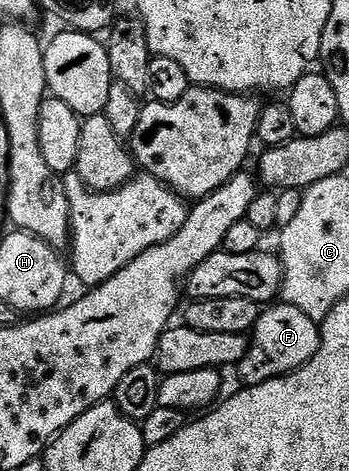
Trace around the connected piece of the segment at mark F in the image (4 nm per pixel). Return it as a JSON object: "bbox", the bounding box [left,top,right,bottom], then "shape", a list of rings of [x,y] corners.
{"bbox":[238,303,320,386],"shape":[[[272,303],[261,312],[253,327],[248,350],[238,366],[245,386],[261,385],[285,373],[293,373],[308,362],[320,346],[320,325],[298,307],[283,303]]]}

